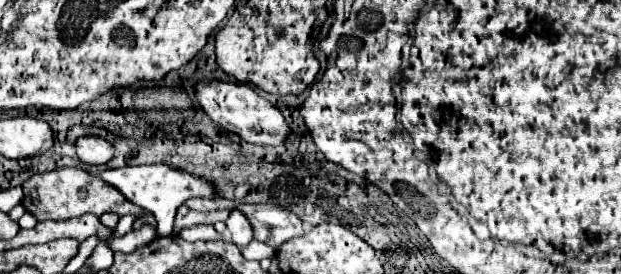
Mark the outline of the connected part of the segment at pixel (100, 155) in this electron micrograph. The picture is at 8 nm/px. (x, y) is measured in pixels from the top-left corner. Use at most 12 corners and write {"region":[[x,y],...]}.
{"region":[[80,137],[82,163],[106,165],[114,145],[102,137]]}

